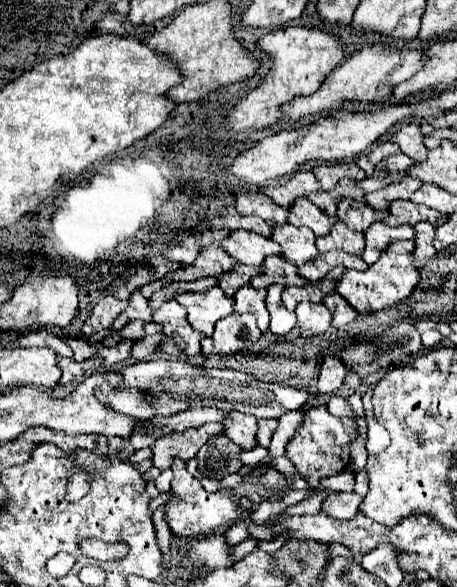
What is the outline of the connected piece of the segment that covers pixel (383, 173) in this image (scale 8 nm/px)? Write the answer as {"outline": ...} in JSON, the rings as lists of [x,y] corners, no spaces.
{"outline":[[[397,153],[397,155],[391,155],[387,159],[383,159],[381,163],[375,165],[375,171],[371,177],[365,177],[363,181],[357,181],[357,185],[369,193],[369,191],[377,191],[377,189],[383,189],[395,181],[401,181],[403,175],[407,175],[407,167],[415,163],[411,161],[407,155],[403,153]]]}

